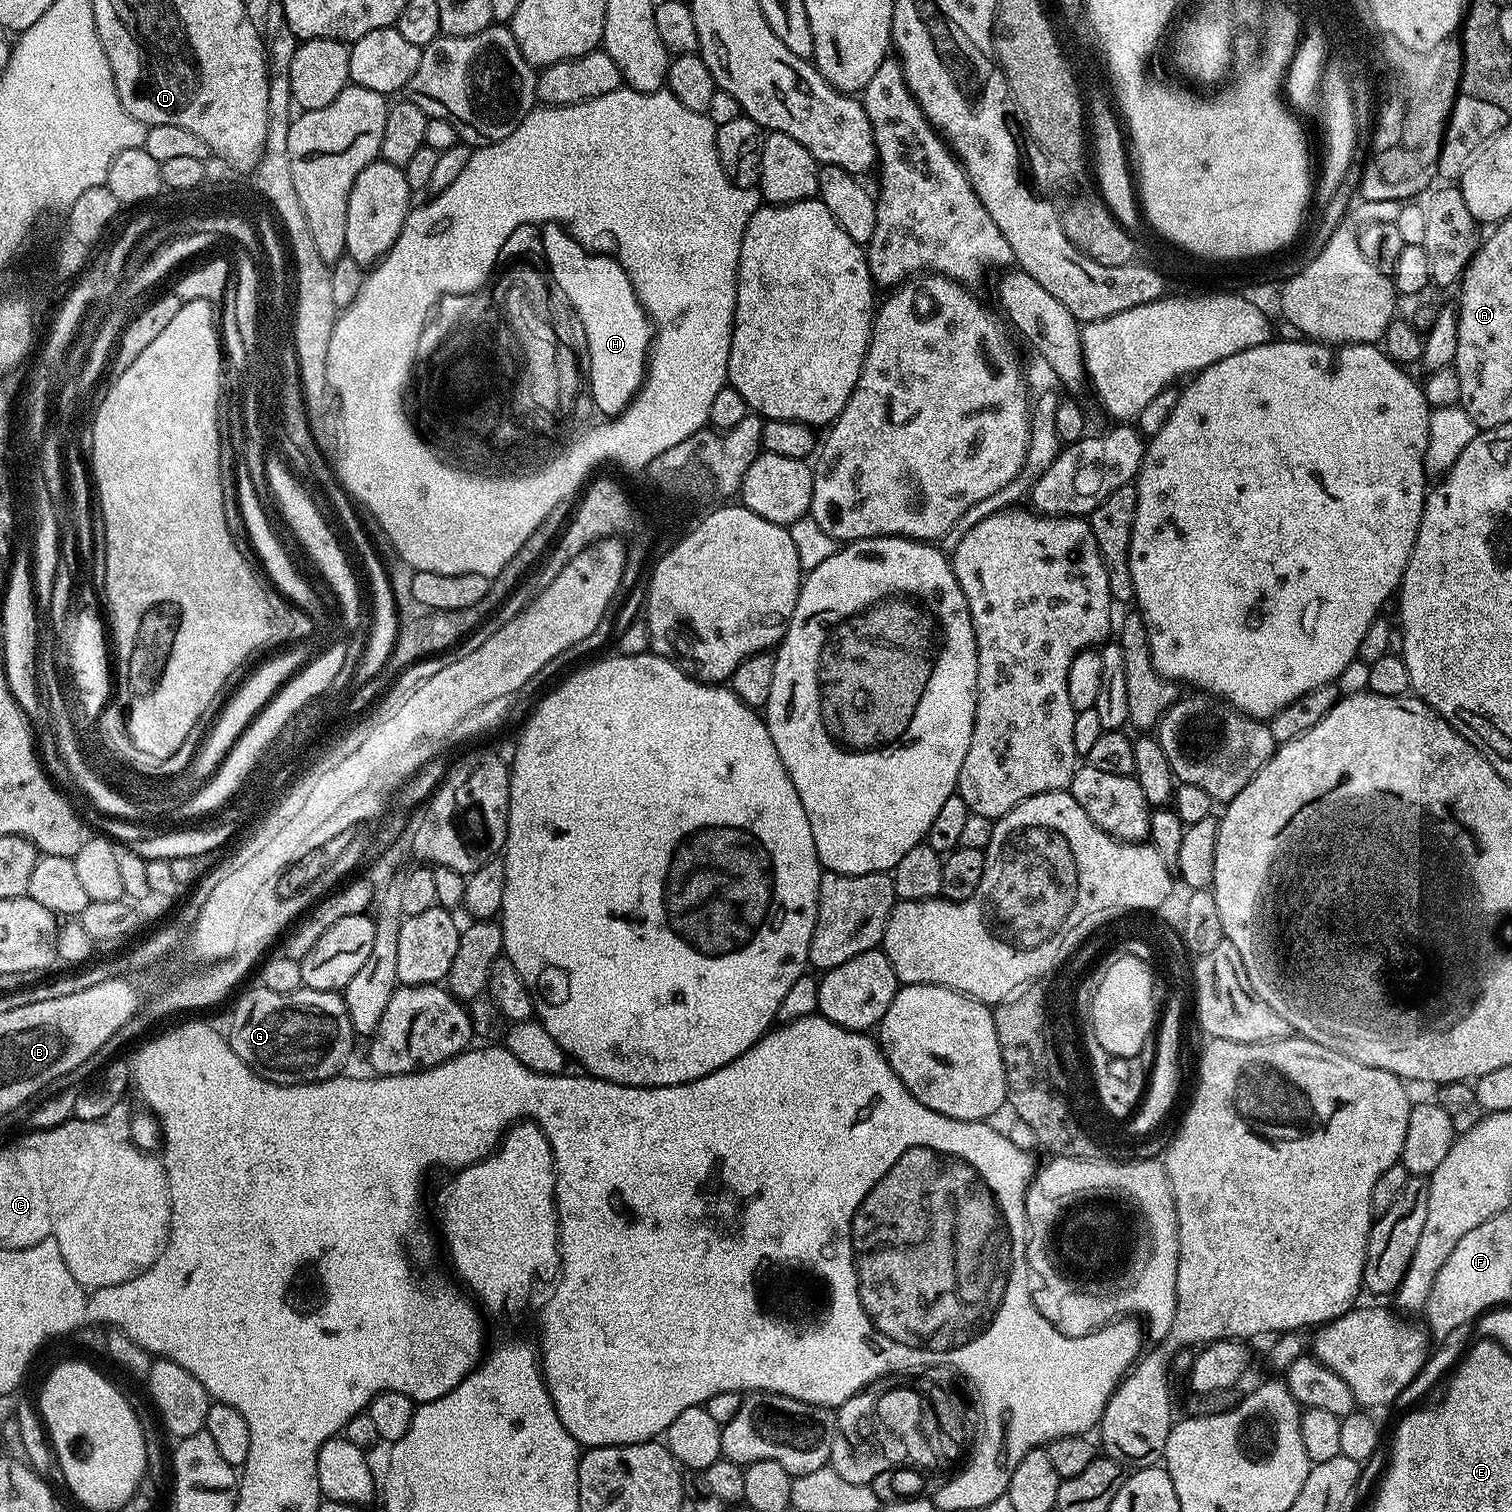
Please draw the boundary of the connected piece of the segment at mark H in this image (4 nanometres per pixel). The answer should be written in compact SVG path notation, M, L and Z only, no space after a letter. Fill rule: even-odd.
M548 228L548 232L544 232L544 244L548 244L548 256L552 257L552 268L555 268L560 287L572 296L573 303L580 309L580 315L583 315L585 328L588 328L588 339L592 345L592 383L595 385L593 391L596 394L596 403L606 412L616 412L616 409L624 407L624 401L633 400L637 390L644 385L648 354L654 339L654 325L636 296L636 288L630 282L627 270L616 259L598 254L572 256L572 252L568 250L574 243L552 240L554 236L558 238L558 234L552 234L552 230L554 228Z

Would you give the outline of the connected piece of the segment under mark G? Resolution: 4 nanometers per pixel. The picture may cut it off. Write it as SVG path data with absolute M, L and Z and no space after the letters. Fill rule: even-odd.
M253 986L249 992L241 994L232 1012L232 1025L226 1031L226 1039L234 1054L238 1054L238 1058L242 1058L242 1062L249 1064L259 1076L276 1084L312 1084L315 1080L329 1080L343 1069L340 1067L352 1052L354 1033L340 992L302 986L290 994L274 994L274 990Z

